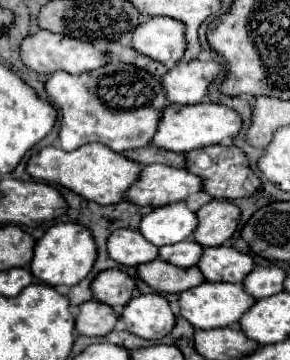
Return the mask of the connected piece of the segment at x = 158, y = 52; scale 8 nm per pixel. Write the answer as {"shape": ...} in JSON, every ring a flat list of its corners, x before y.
{"shape":[[168,16,148,18,134,30,130,46,134,46,144,56,172,66,180,62,188,48,186,24,182,24,180,20,170,20]]}

